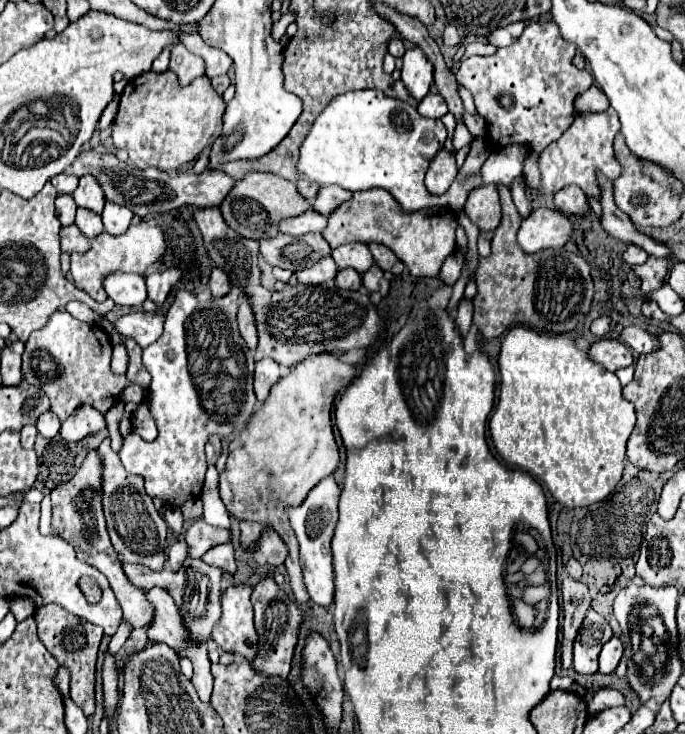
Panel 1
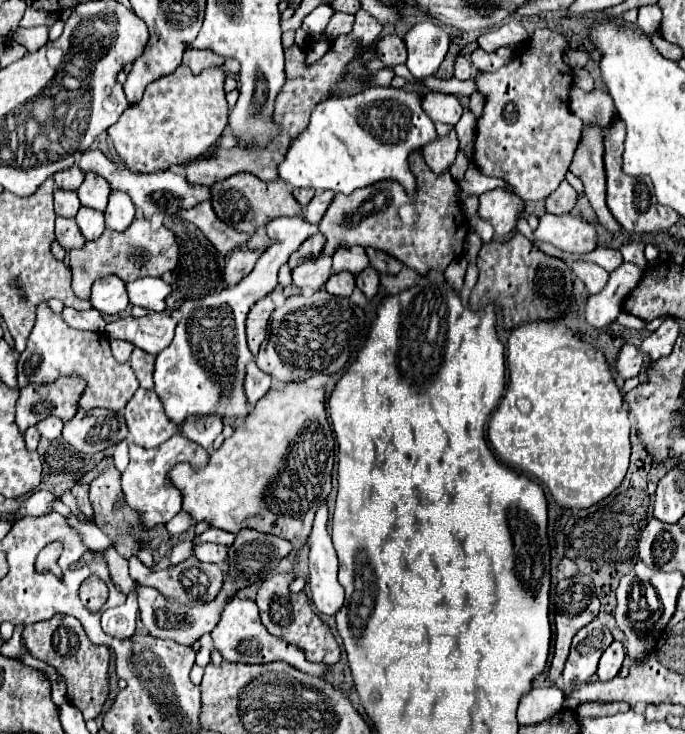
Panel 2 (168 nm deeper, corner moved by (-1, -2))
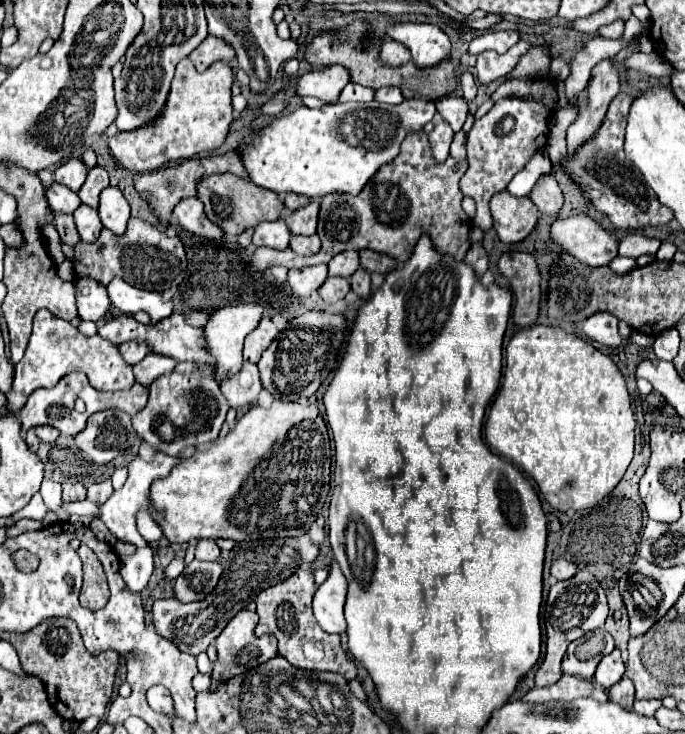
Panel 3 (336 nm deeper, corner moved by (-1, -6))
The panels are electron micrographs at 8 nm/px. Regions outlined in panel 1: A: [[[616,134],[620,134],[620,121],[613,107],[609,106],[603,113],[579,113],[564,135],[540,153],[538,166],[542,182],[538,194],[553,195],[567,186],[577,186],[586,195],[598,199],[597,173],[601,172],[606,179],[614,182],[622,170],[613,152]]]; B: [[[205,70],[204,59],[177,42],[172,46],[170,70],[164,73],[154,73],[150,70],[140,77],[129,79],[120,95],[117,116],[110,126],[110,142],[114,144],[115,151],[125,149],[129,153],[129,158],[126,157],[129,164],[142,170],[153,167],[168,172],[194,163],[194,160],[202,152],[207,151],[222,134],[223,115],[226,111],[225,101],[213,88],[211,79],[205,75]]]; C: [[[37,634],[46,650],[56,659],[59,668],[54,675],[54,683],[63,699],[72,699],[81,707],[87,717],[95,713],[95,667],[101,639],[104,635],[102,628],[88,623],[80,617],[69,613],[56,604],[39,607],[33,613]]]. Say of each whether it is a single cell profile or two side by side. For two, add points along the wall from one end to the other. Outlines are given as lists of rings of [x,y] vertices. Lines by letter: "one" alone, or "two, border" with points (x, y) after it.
A: one
B: two, border (170, 70), (177, 75), (178, 80), (182, 84), (186, 85), (200, 74), (204, 74)
C: two, border (59, 665), (61, 664), (69, 671), (70, 697)

